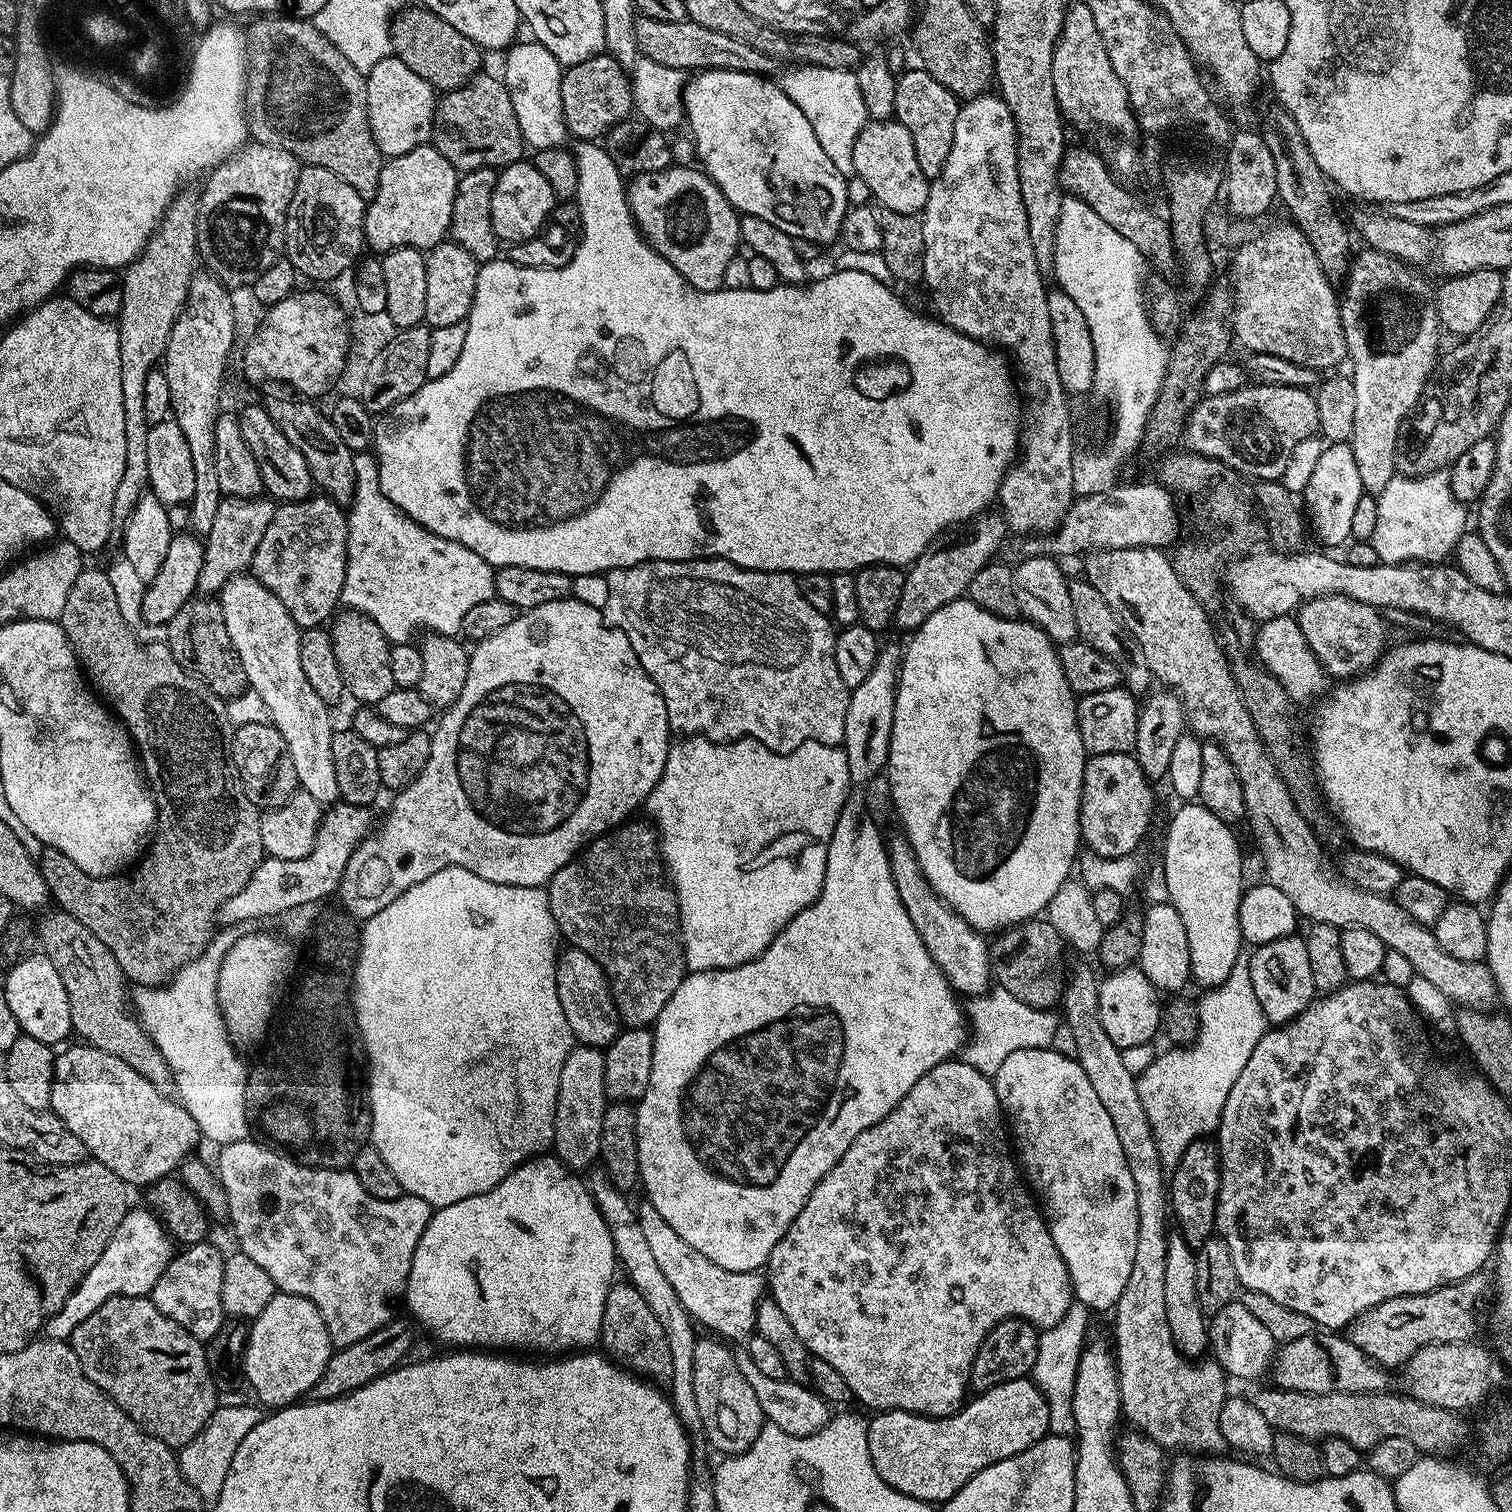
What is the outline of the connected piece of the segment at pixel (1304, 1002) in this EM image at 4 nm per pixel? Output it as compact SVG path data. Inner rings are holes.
M1303 935L1283 936L1269 944L1259 945L1253 952L1256 953L1251 953L1248 961L1250 982L1254 986L1254 994L1262 1006L1265 1017L1269 1021L1276 1020L1272 1022L1287 1022L1294 1019L1299 1012L1305 1012L1314 999L1314 989L1310 978L1310 957L1306 954L1306 942Z

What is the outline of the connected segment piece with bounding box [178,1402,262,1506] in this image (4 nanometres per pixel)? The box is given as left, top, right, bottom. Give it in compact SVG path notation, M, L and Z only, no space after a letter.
M252 1402L242 1406L217 1408L213 1416L206 1422L204 1429L189 1444L185 1444L183 1448L179 1449L178 1459L182 1474L186 1478L186 1482L190 1482L190 1486L194 1486L194 1490L198 1490L198 1494L206 1506L218 1502L218 1498L222 1494L222 1486L226 1483L226 1474L230 1474L230 1462L234 1462L234 1454L238 1450L238 1446L242 1446L246 1434L250 1434L250 1430L254 1430L254 1426L258 1426L258 1422L262 1418L262 1412L259 1410L261 1411Z

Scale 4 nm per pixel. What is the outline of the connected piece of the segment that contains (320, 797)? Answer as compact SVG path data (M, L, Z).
M239 574L228 580L218 593L222 606L222 618L226 622L226 634L230 634L230 642L236 656L242 662L244 672L248 676L251 691L258 693L262 702L266 702L271 723L286 738L286 746L290 746L290 758L294 758L294 770L299 787L309 792L321 806L332 806L337 803L340 791L338 778L334 774L334 758L332 757L332 734L334 725L328 717L329 705L314 694L310 682L306 682L306 673L302 670L302 658L298 654L301 629L290 618L286 606L262 582L258 582L251 574Z

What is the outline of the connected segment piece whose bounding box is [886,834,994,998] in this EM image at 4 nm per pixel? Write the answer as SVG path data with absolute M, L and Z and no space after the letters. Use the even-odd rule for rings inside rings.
M897 834L893 840L887 841L886 847L890 862L890 878L894 878L898 898L902 906L906 906L906 914L910 914L914 930L918 930L918 938L922 938L926 950L930 950L930 958L934 958L953 992L964 998L985 995L989 991L988 983L991 985L994 980L992 959L988 957L990 944L985 933L970 926L970 922L966 922L962 914L955 912L934 891L926 874L922 874L922 866L918 866L914 846L910 846L907 836Z

